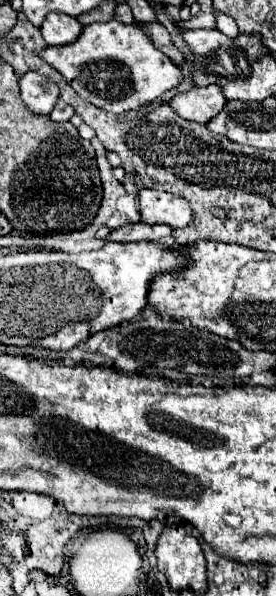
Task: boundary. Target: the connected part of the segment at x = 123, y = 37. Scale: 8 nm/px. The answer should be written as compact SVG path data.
M117 20L89 24L79 40L65 46L47 46L41 50L41 58L57 68L83 100L111 114L141 108L177 88L183 80L179 66L155 48L139 24L121 24Z

